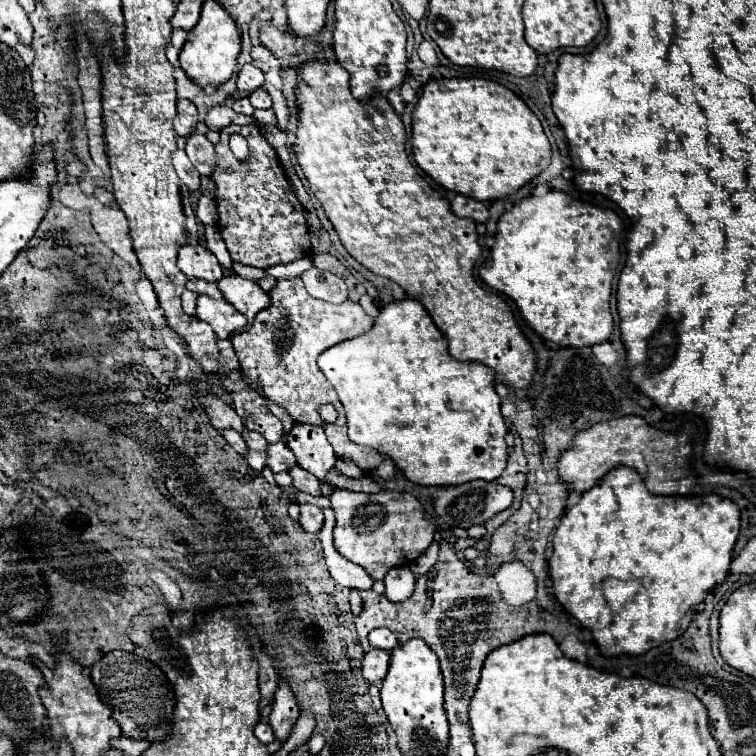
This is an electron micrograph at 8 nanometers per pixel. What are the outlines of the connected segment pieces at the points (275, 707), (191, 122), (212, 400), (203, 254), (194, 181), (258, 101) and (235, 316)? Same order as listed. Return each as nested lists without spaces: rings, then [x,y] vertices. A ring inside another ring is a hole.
[[[279,681],[279,687],[275,691],[275,699],[271,703],[269,723],[275,731],[275,737],[281,743],[289,737],[297,717],[299,717],[299,707],[297,707],[297,701],[295,701],[295,693],[291,691],[291,687],[285,681]]]
[[[179,99],[177,101],[177,117],[175,117],[175,133],[177,135],[191,135],[197,123],[197,109],[191,101]]]
[[[205,395],[201,397],[201,403],[203,403],[203,409],[209,417],[209,423],[215,427],[215,429],[235,429],[235,431],[243,431],[243,423],[239,419],[239,415],[219,397],[215,395]]]
[[[203,245],[181,247],[177,255],[177,265],[189,279],[199,277],[199,279],[217,283],[223,277],[223,269],[217,257],[211,251],[207,251]]]
[[[183,149],[173,151],[173,165],[175,165],[179,179],[189,187],[189,191],[197,191],[199,189],[199,171],[193,167],[193,163],[189,161],[189,157]]]
[[[263,89],[253,91],[251,97],[249,97],[249,101],[251,101],[251,105],[253,105],[255,109],[271,109],[271,97],[269,97]]]
[[[199,295],[197,301],[197,317],[213,327],[219,339],[227,339],[231,331],[243,327],[247,323],[245,315],[235,311],[231,303],[225,299],[213,299],[209,295]]]

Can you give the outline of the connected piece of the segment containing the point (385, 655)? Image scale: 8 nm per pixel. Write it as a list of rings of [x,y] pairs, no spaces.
[[[371,649],[369,653],[365,653],[365,657],[363,657],[363,677],[369,683],[379,687],[383,677],[387,675],[387,669],[389,669],[389,651]]]

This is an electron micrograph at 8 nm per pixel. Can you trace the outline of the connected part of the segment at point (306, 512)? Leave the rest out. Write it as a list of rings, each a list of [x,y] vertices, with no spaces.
[[[299,505],[299,511],[301,511],[301,517],[299,517],[299,523],[305,531],[317,535],[323,527],[323,511],[315,505]]]

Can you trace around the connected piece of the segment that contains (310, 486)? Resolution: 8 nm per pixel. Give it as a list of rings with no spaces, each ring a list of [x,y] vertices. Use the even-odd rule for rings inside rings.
[[[291,467],[289,469],[289,475],[291,475],[291,481],[293,481],[293,487],[297,491],[303,491],[303,493],[311,493],[311,495],[319,495],[319,487],[321,487],[321,481],[317,477],[313,477],[309,471],[301,469],[301,467]]]

